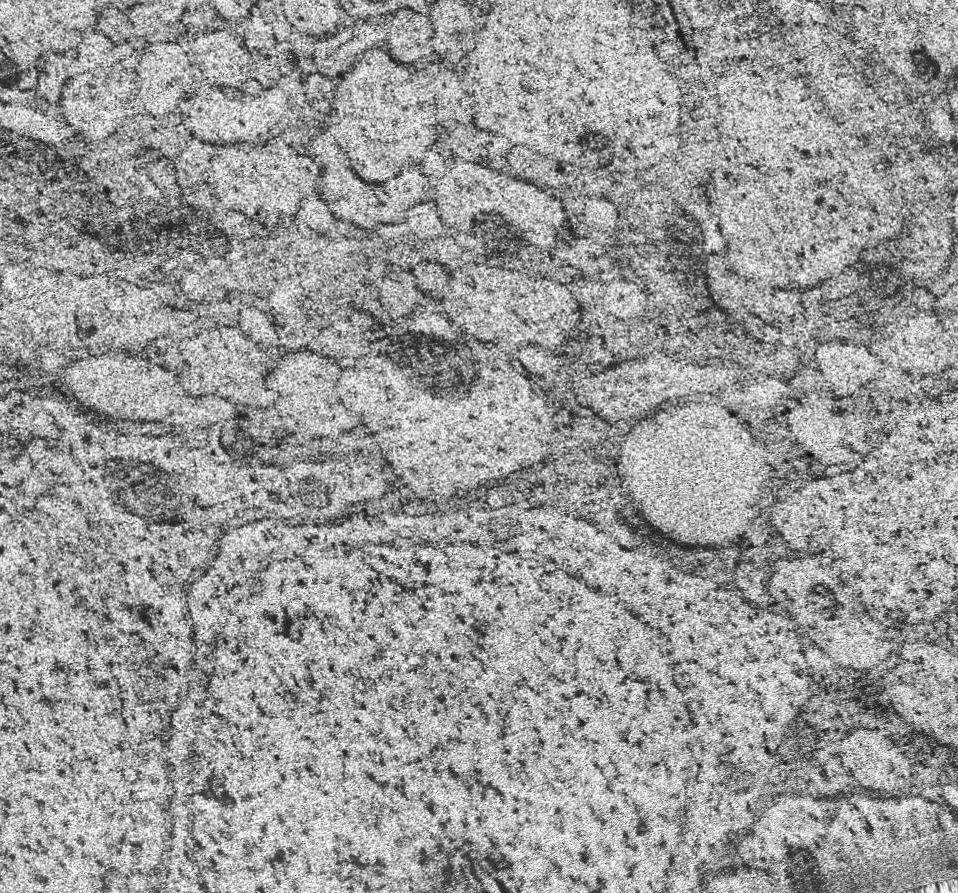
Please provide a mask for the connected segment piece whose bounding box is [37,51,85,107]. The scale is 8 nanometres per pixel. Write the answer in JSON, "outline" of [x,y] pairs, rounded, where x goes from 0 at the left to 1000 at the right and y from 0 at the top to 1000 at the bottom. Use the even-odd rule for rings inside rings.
{"outline":[[[47,57],[43,62],[39,102],[55,120],[59,120],[62,113],[64,113],[66,95],[74,86],[80,86],[85,82],[89,82],[89,77],[85,75],[85,71],[80,68],[80,64],[76,59],[55,59],[55,57]]]}

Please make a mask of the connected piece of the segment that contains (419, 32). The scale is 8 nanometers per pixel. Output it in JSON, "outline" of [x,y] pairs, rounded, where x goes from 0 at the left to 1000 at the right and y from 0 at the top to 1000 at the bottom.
{"outline":[[[416,10],[406,30],[406,59],[421,73],[433,73],[450,39],[452,28],[444,19],[429,10]]]}

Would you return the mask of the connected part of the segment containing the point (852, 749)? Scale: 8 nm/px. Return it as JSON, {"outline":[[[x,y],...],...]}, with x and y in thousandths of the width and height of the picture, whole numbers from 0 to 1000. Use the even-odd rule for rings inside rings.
{"outline":[[[909,816],[890,819],[876,839],[882,863],[899,877],[903,884],[913,888],[944,888],[951,879],[952,859],[949,849],[934,832],[920,825]]]}

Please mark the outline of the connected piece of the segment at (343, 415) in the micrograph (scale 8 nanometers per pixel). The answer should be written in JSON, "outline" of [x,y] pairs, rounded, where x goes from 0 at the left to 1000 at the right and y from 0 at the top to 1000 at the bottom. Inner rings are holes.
{"outline":[[[304,395],[297,398],[283,418],[279,418],[281,436],[289,438],[291,449],[285,454],[283,462],[289,465],[302,485],[320,492],[339,492],[346,487],[358,487],[377,478],[377,471],[364,460],[360,449],[350,438],[350,424],[354,422],[354,409],[350,402],[329,398],[329,395]]]}

